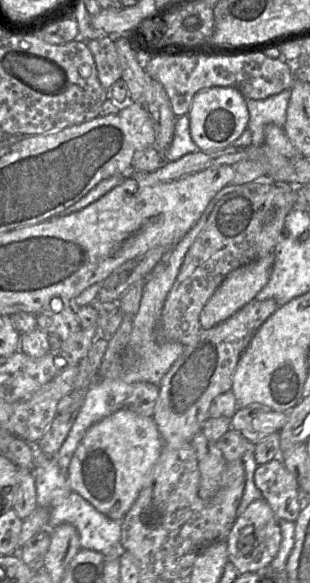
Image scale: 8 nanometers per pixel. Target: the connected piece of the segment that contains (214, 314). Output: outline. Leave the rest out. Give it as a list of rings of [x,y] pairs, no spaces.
[[[272,252],[231,271],[202,310],[202,329],[210,329],[225,321],[254,300],[269,281],[274,261]]]

